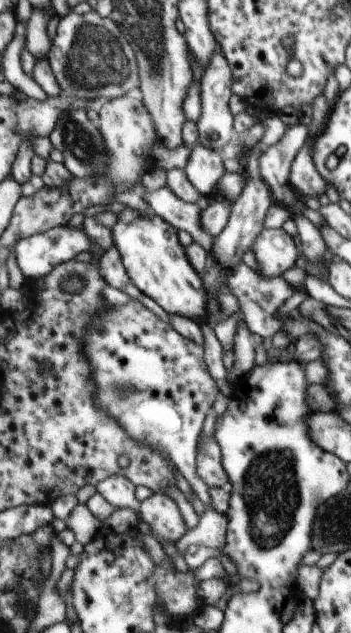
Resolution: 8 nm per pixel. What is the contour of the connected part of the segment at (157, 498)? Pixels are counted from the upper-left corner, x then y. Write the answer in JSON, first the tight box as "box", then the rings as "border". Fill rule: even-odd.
{"box":[141,493,188,544],"border":[[[154,493],[142,502],[141,519],[152,525],[162,544],[178,543],[188,529],[176,500],[163,493]]]}

